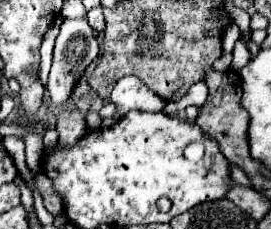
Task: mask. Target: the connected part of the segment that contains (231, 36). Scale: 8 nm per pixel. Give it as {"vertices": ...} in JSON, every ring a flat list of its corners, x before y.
{"vertices":[[229,18,229,24,223,28,223,52,231,52,235,42,239,40,239,26,235,26,235,22]]}

